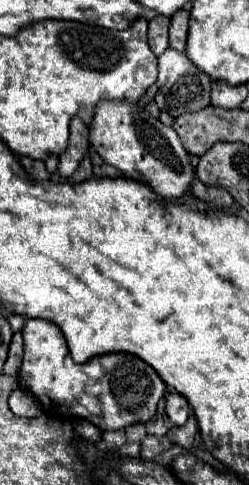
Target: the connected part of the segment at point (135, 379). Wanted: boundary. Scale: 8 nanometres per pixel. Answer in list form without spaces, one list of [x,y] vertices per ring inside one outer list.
[[[26,319],[22,335],[24,363],[18,371],[20,385],[38,397],[44,411],[86,419],[102,431],[118,431],[154,417],[166,393],[166,383],[142,359],[128,353],[110,353],[78,365],[70,357],[58,325],[46,319]]]

